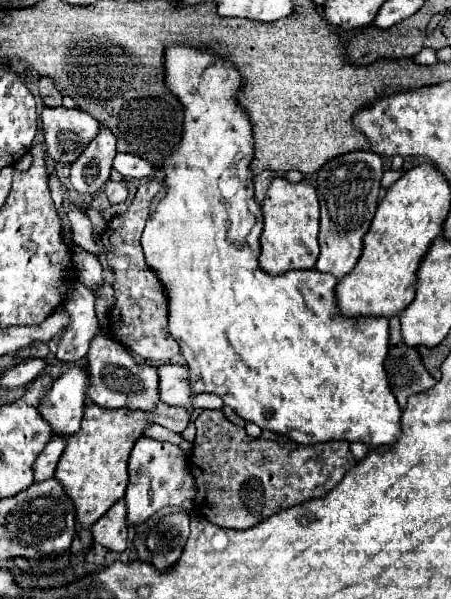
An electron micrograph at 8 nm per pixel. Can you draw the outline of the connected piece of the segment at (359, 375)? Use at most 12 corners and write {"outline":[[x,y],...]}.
{"outline":[[164,46],[184,106],[142,232],[192,394],[300,444],[386,446],[388,318],[260,270],[242,76]]}

